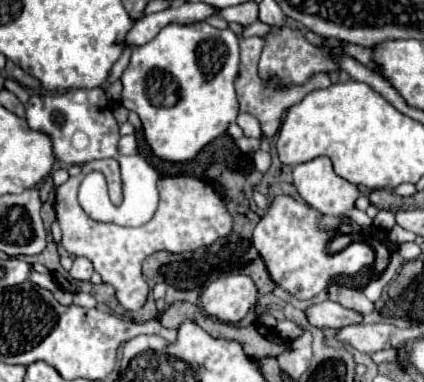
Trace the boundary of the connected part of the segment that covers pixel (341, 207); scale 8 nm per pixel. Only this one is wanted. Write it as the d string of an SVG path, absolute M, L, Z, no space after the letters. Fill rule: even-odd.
M316 157L308 163L300 163L294 167L294 187L298 189L300 197L314 209L318 209L324 215L332 215L332 217L348 217L351 221L358 225L373 226L373 220L366 212L356 209L354 201L358 199L360 191L356 185L348 183L346 179L338 177L332 169L332 161L328 157Z

